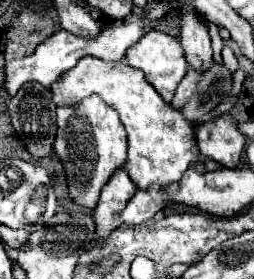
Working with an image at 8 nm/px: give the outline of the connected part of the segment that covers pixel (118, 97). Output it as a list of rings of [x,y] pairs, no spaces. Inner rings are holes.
[[[82,58],[80,64],[52,84],[52,100],[58,106],[72,106],[90,94],[98,94],[120,114],[120,122],[128,134],[128,174],[140,190],[148,190],[154,184],[166,190],[166,186],[178,182],[188,168],[196,166],[198,172],[206,170],[204,162],[200,162],[192,124],[184,118],[184,114],[180,114],[180,110],[166,104],[160,94],[144,82],[144,74],[140,74],[140,70],[124,62]]]

